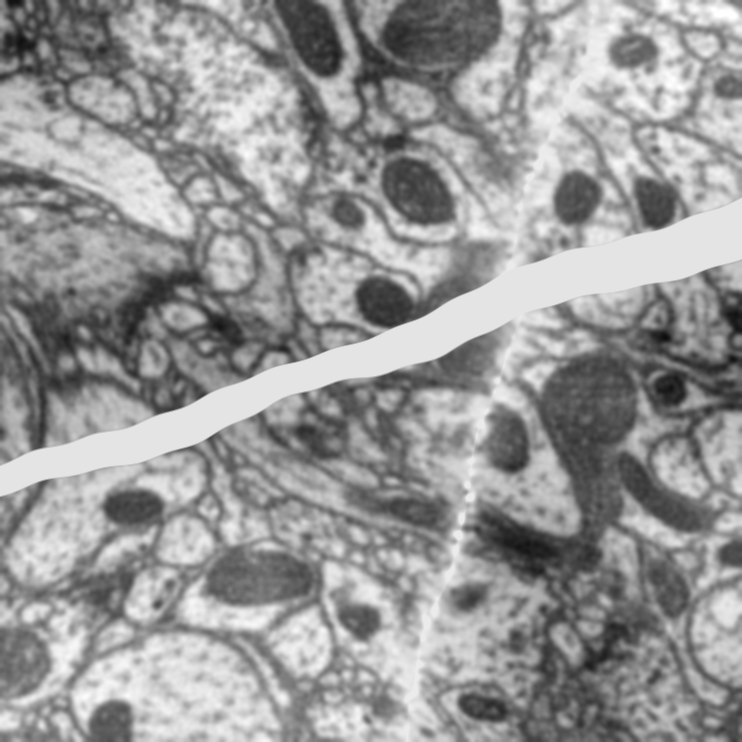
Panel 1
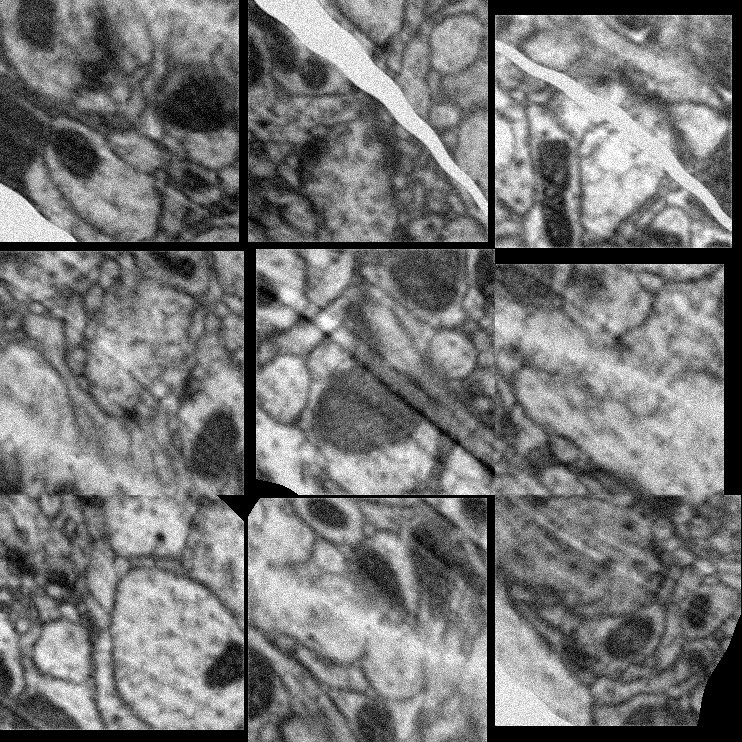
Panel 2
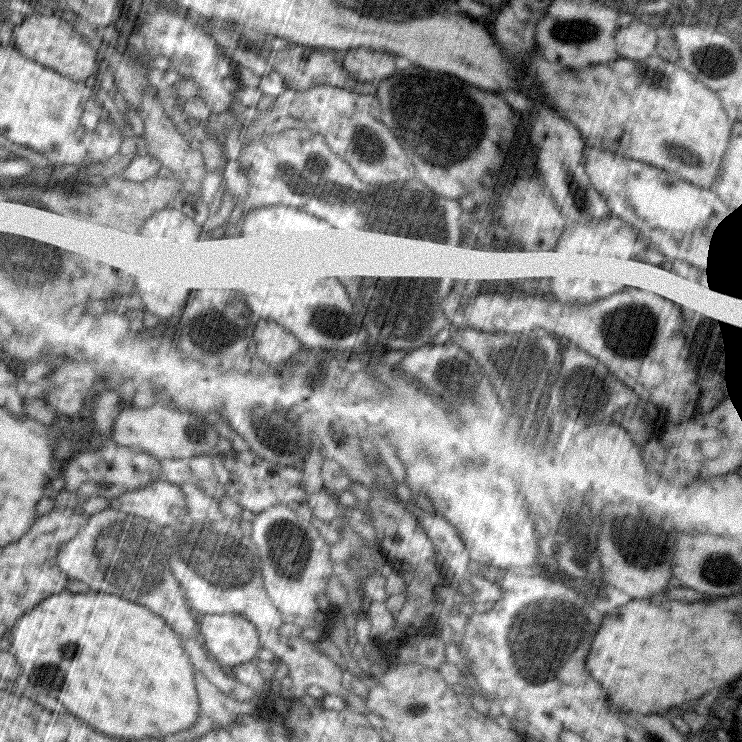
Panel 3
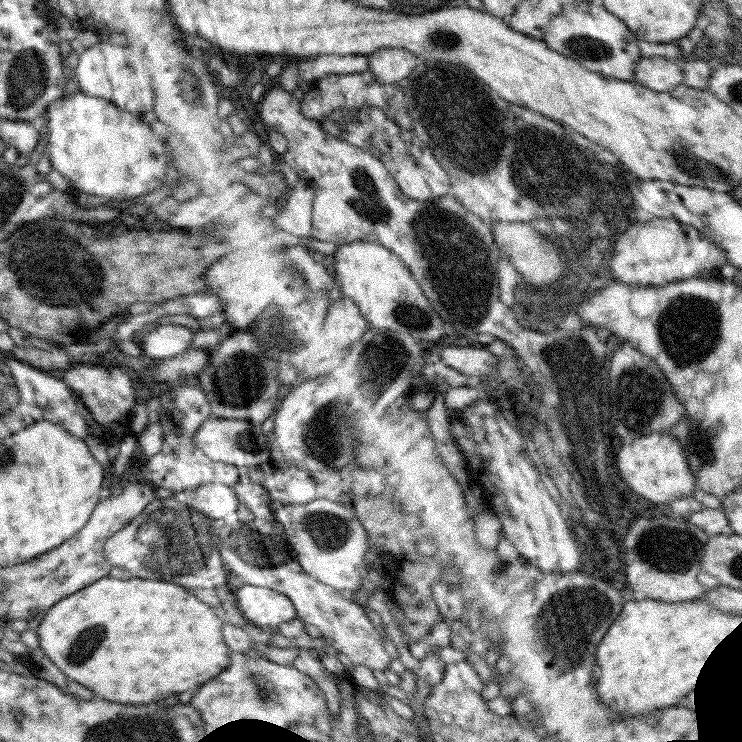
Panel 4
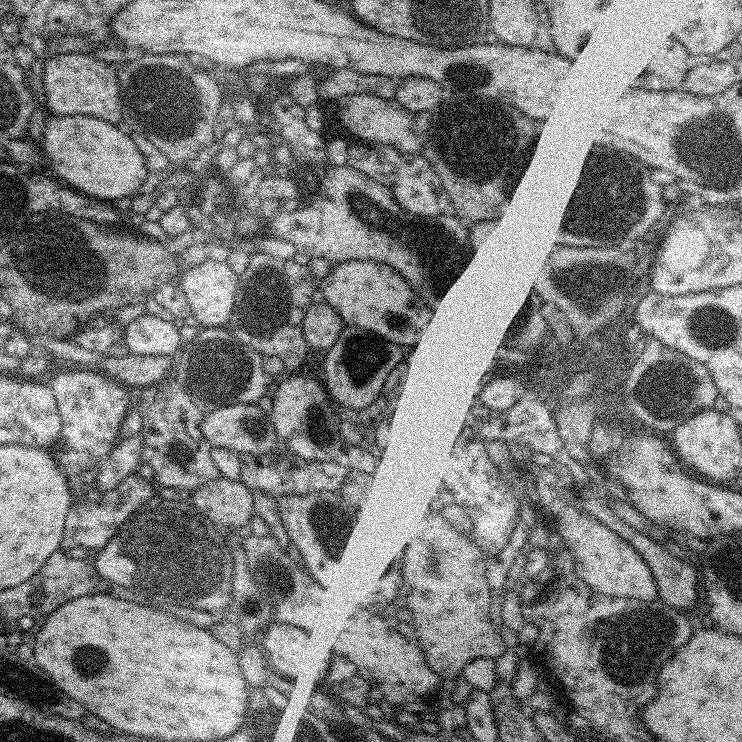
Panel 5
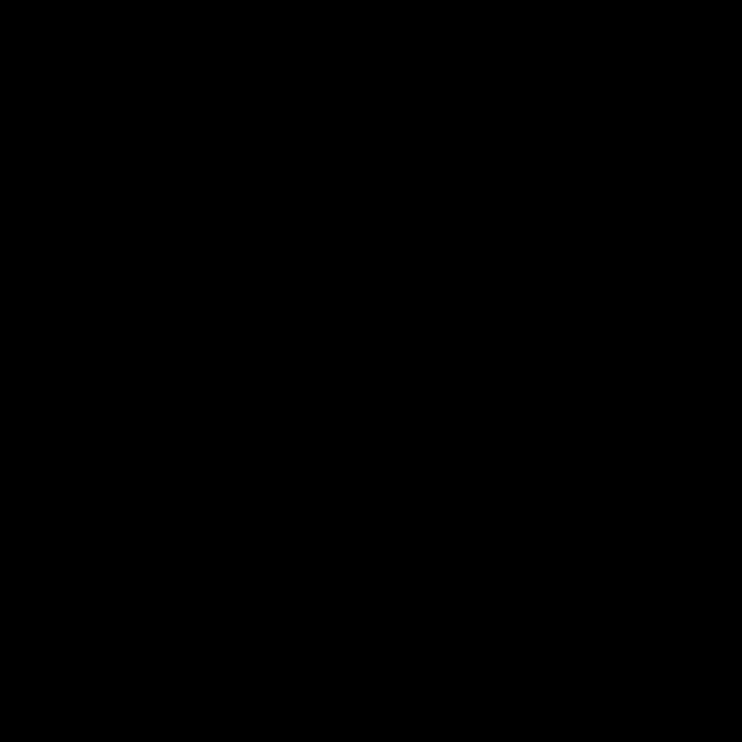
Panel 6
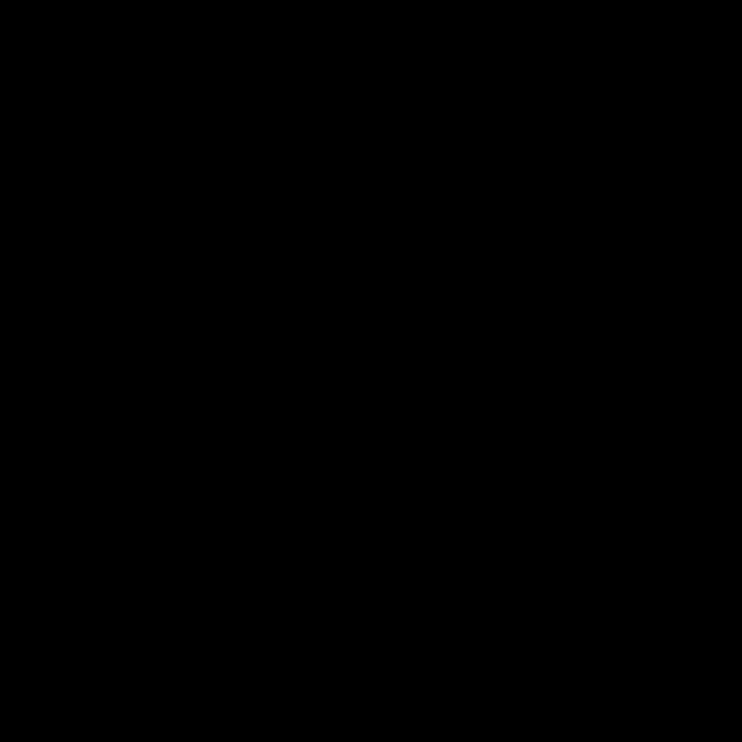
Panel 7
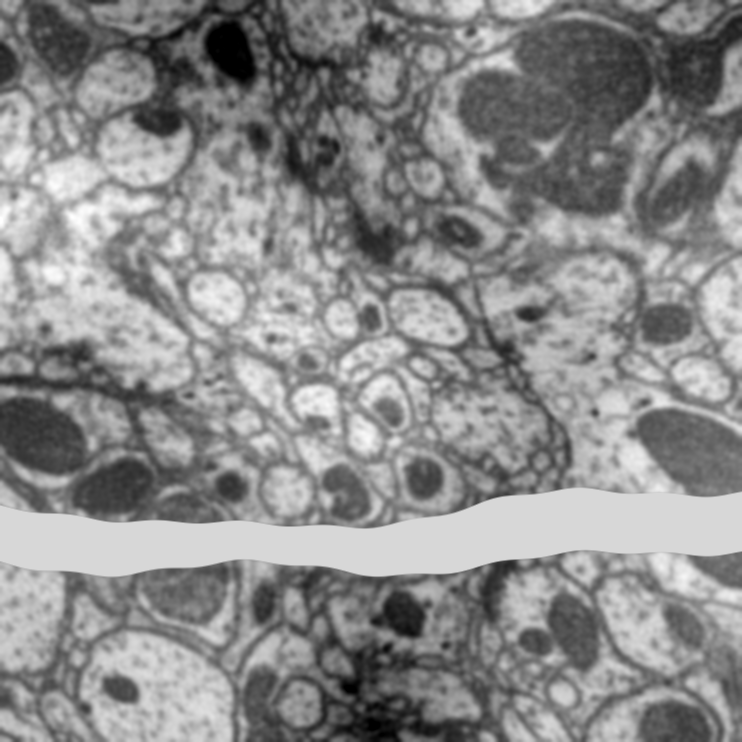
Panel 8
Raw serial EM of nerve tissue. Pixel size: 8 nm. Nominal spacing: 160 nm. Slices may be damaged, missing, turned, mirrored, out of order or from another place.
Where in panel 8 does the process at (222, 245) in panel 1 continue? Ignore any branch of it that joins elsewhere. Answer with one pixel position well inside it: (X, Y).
(214, 295)

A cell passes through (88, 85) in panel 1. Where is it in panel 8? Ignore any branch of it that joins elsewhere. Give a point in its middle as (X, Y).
(118, 79)

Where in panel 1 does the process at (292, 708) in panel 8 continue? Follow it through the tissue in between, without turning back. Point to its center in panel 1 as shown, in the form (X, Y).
(304, 646)

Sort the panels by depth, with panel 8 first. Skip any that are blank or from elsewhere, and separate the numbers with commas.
8, 5, 4, 3, 2, 1

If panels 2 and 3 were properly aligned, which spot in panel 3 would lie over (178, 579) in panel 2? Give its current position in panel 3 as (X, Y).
(143, 733)

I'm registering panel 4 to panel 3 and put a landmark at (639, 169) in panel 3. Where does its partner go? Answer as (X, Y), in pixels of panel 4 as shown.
(684, 189)

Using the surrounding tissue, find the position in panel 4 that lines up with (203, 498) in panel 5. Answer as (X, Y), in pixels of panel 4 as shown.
(206, 497)

